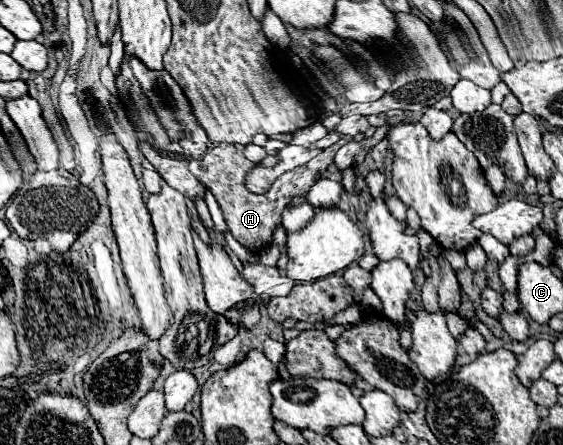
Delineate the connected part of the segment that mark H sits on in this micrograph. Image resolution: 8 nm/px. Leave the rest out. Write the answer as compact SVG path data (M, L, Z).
M339 138L337 144L325 148L323 152L319 152L315 158L311 158L305 166L299 166L291 172L281 174L265 194L253 194L247 190L245 186L245 176L249 174L254 164L245 158L241 150L238 150L233 144L219 144L211 150L205 152L205 156L201 160L191 160L189 162L189 170L197 176L197 180L201 184L205 184L215 200L221 206L221 212L225 216L225 222L229 226L229 232L235 236L235 240L239 244L243 244L245 248L249 248L251 252L265 248L271 242L273 230L277 224L281 224L281 212L285 210L285 206L293 200L293 198L305 198L309 188L325 174L325 170L329 168L329 164L333 164L335 152L347 142L347 138Z

